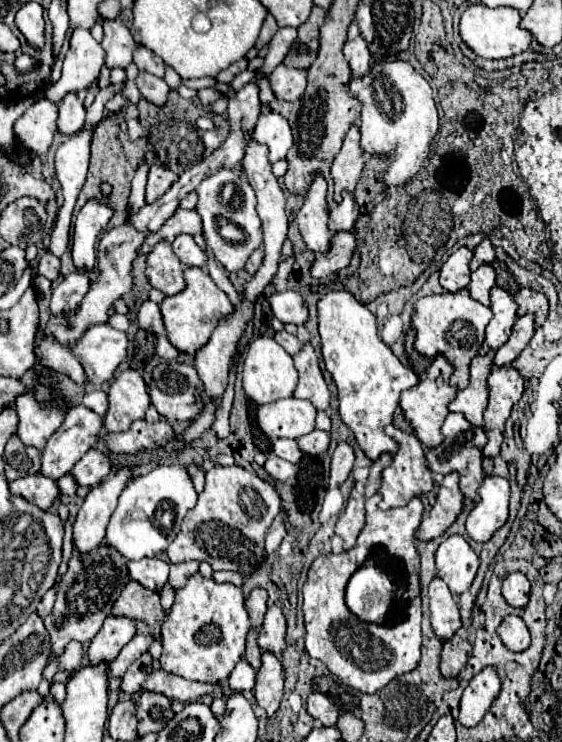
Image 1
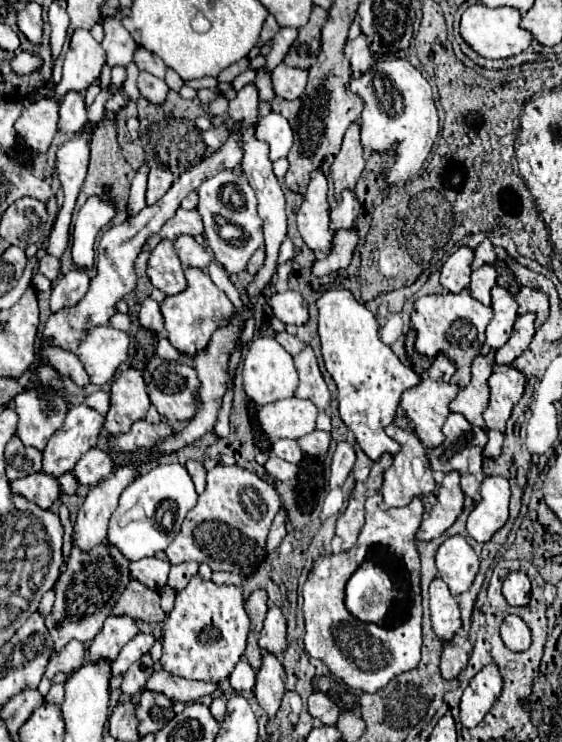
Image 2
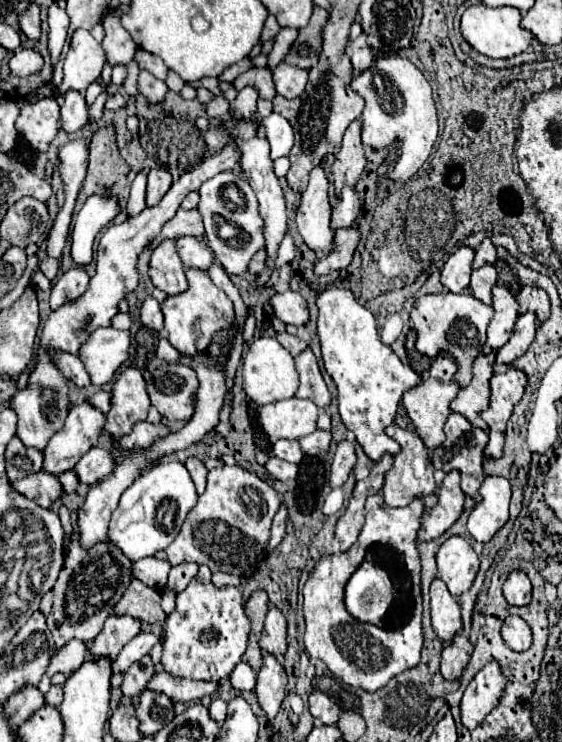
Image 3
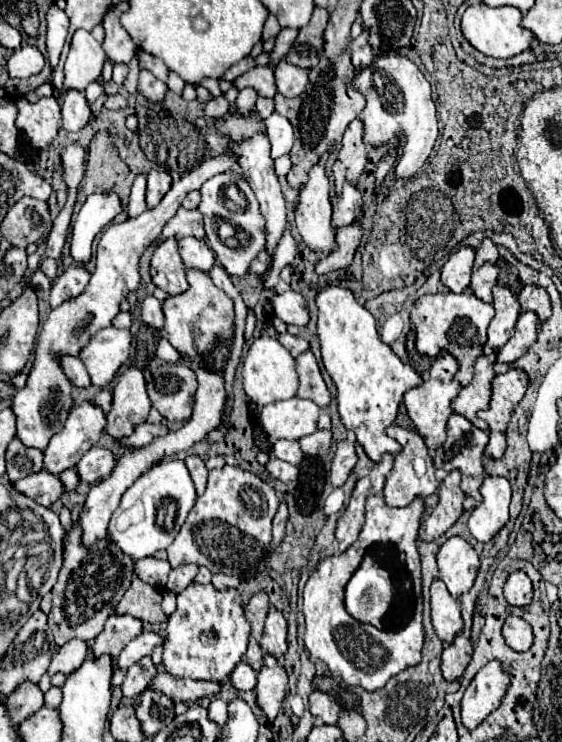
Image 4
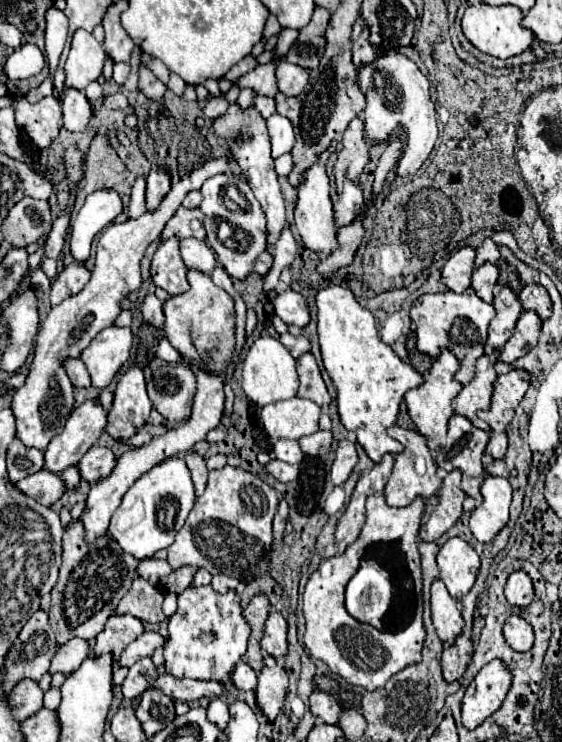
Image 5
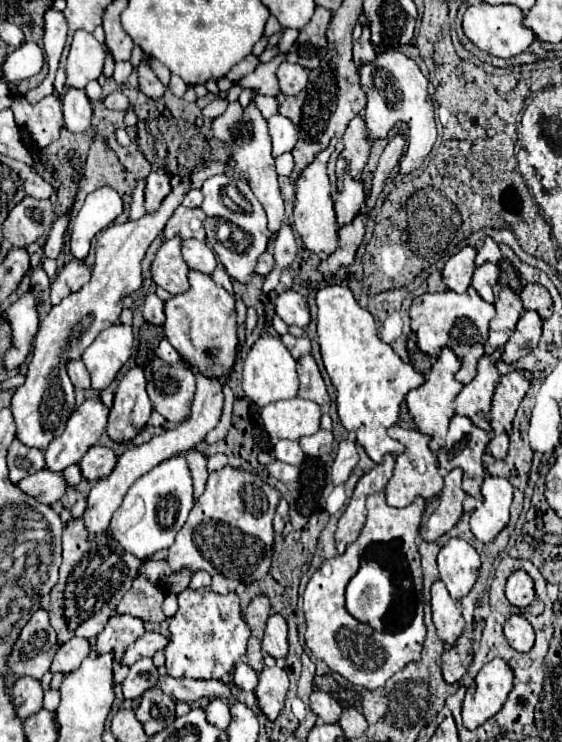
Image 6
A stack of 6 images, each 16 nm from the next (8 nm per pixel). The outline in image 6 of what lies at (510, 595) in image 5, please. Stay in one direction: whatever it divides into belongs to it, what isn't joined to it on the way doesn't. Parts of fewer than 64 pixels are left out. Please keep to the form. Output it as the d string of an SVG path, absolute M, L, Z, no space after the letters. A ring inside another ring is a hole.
M518 570L508 578L506 598L512 606L518 606L518 608L526 608L534 600L534 584L524 570Z

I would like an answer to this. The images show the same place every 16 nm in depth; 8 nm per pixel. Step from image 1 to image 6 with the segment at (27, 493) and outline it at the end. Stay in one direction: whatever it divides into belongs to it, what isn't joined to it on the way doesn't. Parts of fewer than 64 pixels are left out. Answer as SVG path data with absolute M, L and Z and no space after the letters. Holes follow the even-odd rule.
M46 468L26 476L16 484L24 494L36 498L38 502L52 506L56 500L60 500L66 492L66 482L60 472L48 472Z

